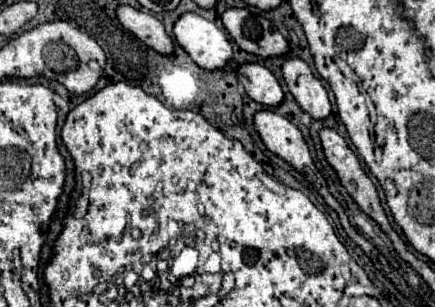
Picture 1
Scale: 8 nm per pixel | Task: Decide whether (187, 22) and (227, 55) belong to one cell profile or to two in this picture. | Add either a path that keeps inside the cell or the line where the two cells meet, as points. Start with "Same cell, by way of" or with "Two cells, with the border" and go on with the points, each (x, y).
Same cell, by way of (224, 54)

